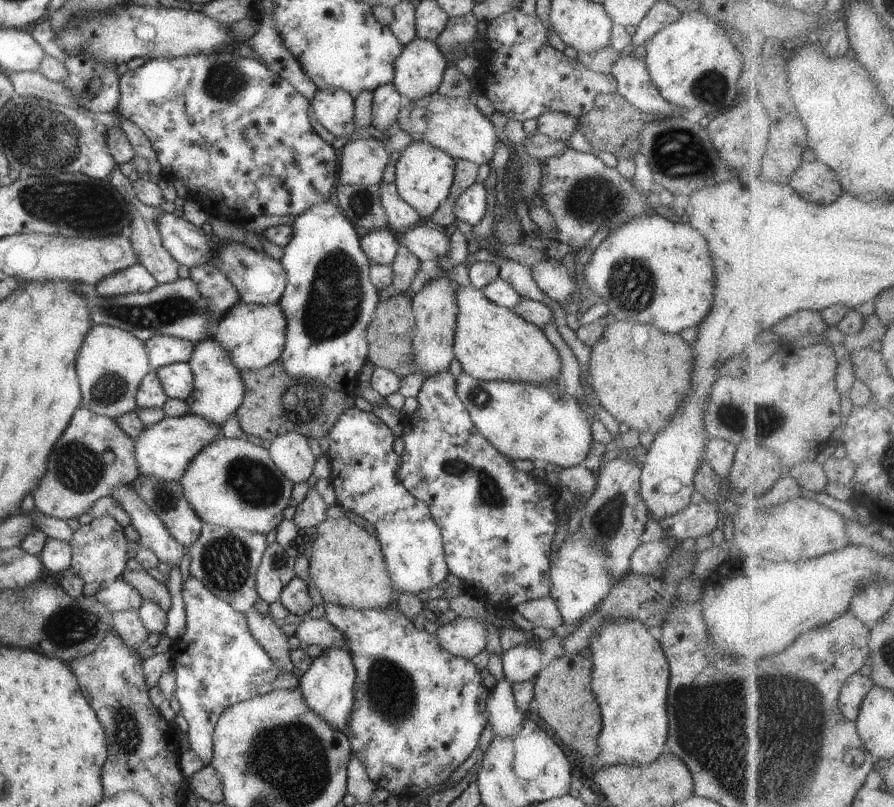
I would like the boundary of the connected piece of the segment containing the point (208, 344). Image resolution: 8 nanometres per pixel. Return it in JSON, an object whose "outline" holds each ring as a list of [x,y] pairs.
{"outline":[[[213,337],[195,344],[188,363],[194,376],[194,390],[185,400],[190,406],[190,414],[202,416],[212,424],[222,427],[243,402],[246,386],[240,376],[241,371],[232,362],[230,354]]]}

